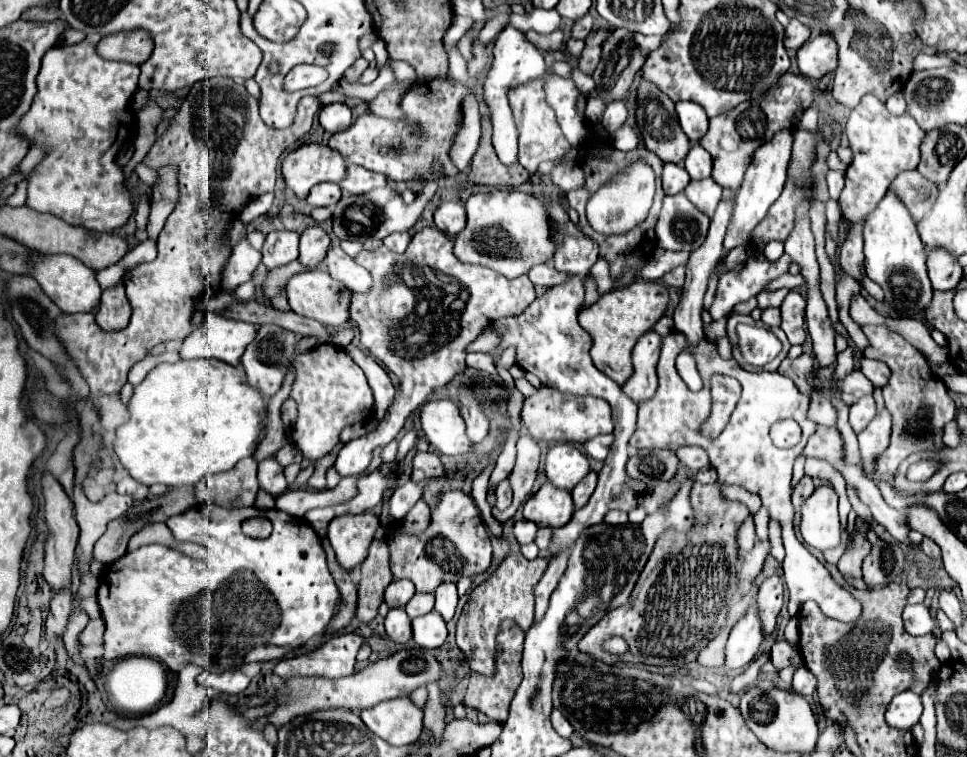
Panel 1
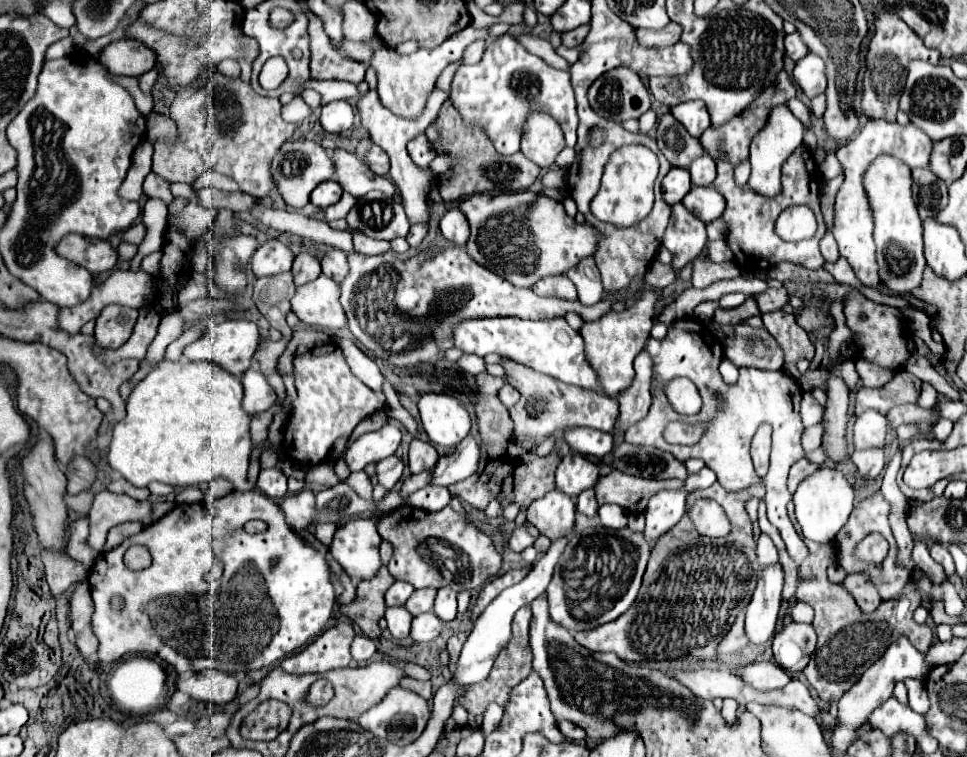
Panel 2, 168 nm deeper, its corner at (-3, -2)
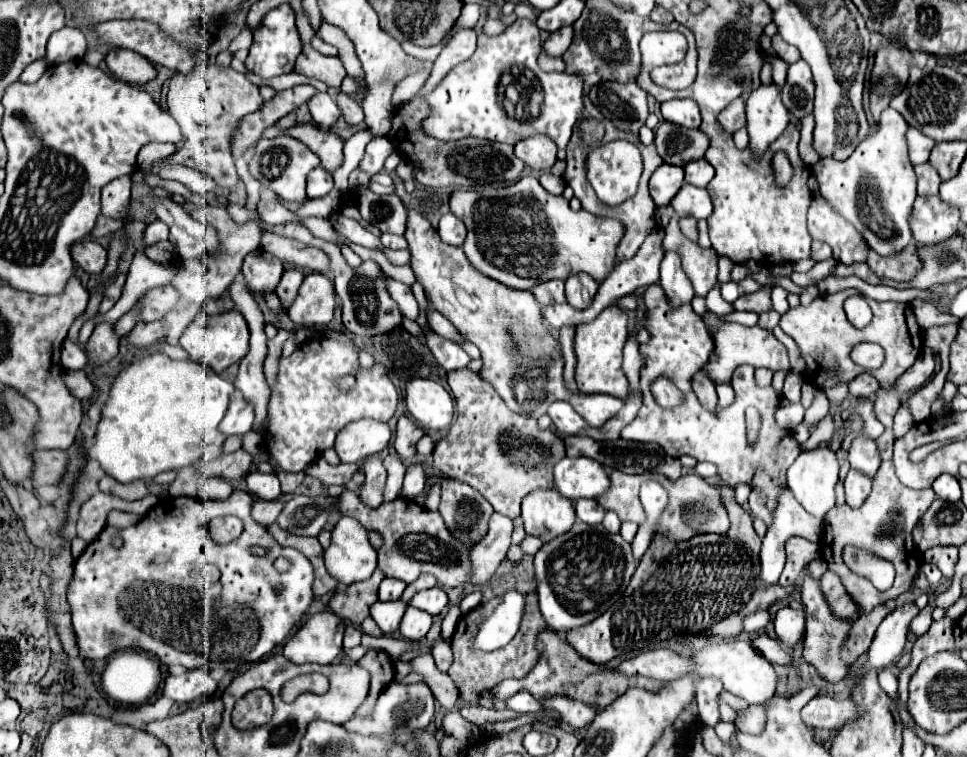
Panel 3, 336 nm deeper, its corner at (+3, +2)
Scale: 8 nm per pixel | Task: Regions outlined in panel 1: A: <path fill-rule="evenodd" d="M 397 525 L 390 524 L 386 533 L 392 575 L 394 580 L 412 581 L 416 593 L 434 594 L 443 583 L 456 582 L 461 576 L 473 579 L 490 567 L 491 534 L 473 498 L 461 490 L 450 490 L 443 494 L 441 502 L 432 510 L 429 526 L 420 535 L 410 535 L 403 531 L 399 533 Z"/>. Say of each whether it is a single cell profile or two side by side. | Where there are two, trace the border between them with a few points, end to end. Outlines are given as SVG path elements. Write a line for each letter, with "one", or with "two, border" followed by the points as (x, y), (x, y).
A: one

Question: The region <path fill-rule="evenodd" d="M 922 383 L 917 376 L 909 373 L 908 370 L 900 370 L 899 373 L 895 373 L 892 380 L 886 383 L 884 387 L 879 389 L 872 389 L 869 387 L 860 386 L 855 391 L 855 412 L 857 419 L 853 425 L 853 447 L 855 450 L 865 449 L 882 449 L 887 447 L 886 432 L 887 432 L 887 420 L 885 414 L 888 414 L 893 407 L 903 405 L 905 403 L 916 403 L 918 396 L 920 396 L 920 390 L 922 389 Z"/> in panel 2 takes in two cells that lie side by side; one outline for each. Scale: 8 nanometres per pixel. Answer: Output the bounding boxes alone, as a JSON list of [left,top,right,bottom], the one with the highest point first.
[[855,370,923,416],[853,409,887,450]]

